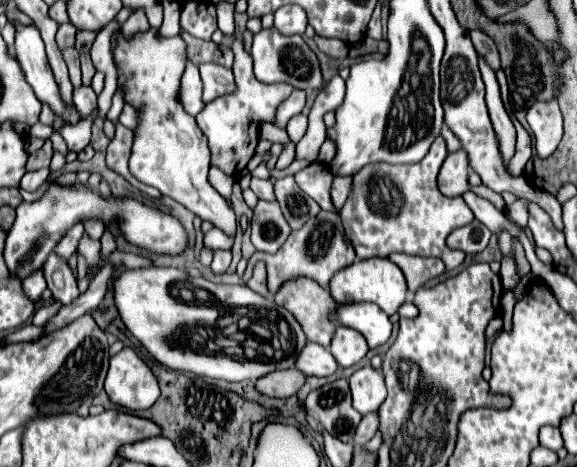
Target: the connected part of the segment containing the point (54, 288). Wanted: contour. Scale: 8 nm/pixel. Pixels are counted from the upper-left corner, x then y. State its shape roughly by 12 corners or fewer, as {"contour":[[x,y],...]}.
{"contour":[[48,256],[48,290],[66,306],[80,296],[64,260]]}

